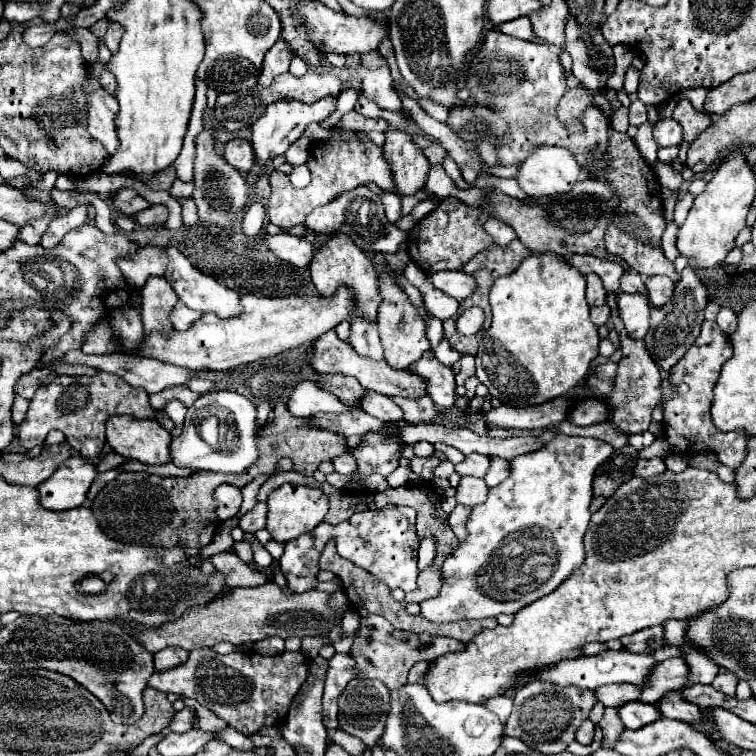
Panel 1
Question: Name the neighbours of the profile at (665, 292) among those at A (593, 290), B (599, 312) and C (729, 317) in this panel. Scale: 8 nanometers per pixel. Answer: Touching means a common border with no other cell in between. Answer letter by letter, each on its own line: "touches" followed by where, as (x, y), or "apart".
A: apart
B: apart
C: apart

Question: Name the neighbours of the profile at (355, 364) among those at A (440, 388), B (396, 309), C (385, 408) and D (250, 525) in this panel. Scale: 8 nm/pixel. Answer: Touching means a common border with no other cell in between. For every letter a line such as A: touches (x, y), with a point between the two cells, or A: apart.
A: touches (421, 377)
B: touches (392, 367)
C: touches (377, 391)
D: apart

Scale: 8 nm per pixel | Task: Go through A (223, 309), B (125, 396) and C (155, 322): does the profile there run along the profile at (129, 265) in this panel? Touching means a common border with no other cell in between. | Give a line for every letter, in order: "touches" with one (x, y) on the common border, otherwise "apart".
A: touches (166, 258)
B: apart
C: touches (149, 276)

